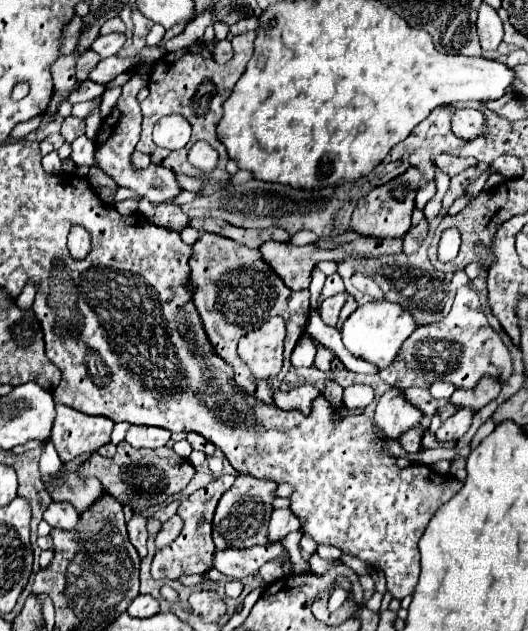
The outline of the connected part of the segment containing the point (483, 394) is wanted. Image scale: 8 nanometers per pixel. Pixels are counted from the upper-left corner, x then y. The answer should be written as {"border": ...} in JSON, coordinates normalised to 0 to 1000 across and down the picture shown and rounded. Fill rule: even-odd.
{"border":[[[920,602],[920,605],[909,605],[898,618],[864,618],[852,628],[852,637],[864,647],[890,647],[890,650],[905,653],[924,637],[932,637],[943,624],[947,624],[947,609]]]}

